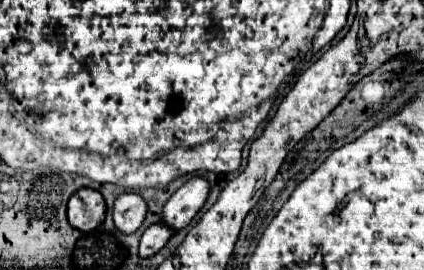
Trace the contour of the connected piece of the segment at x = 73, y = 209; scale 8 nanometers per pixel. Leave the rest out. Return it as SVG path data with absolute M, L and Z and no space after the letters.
M79 188L67 208L67 216L71 226L81 232L93 232L105 220L105 200L99 190L93 188Z

